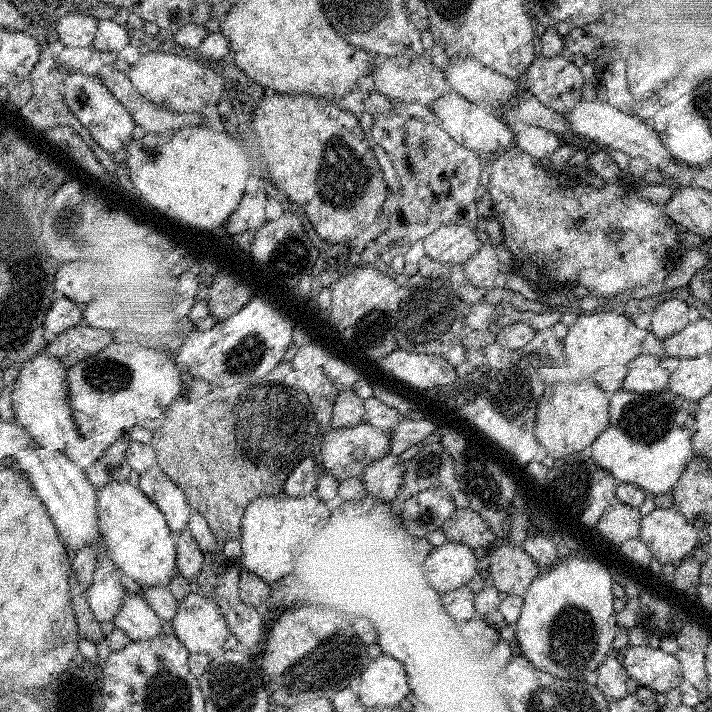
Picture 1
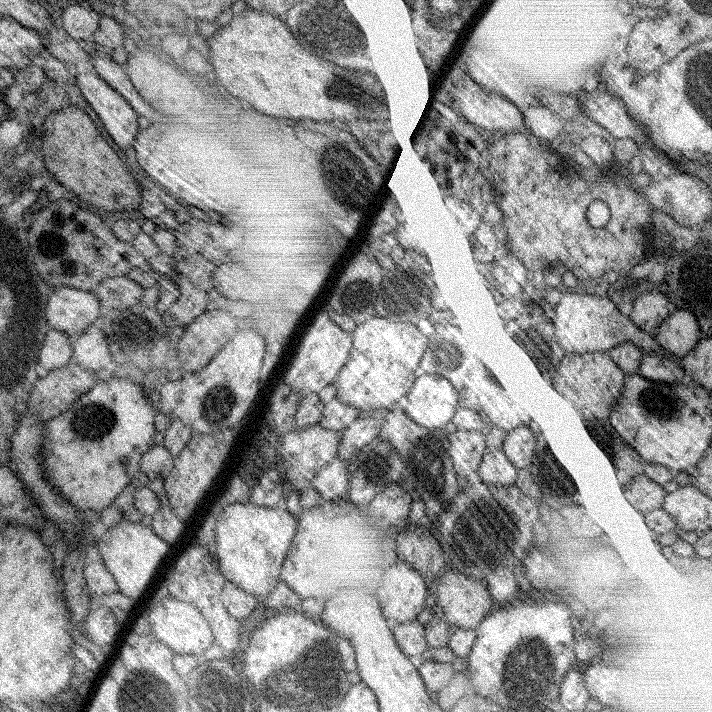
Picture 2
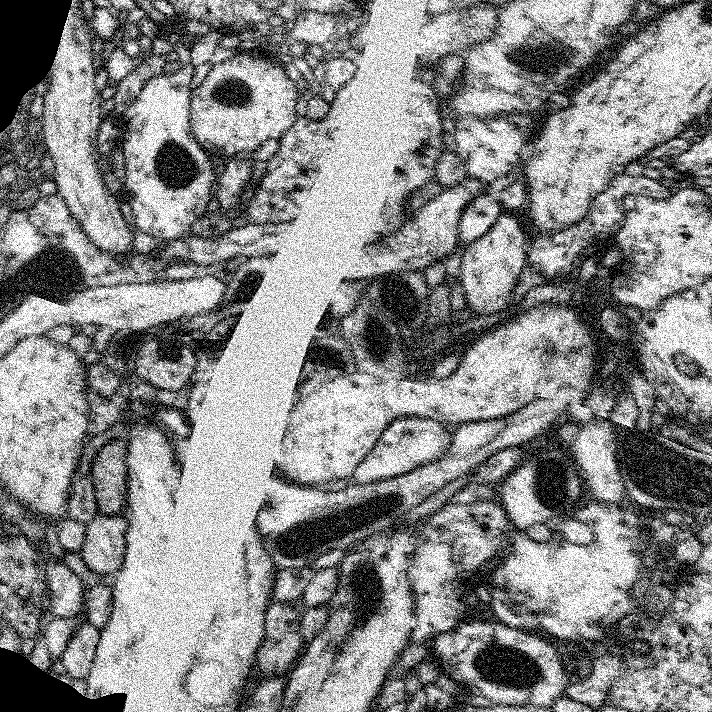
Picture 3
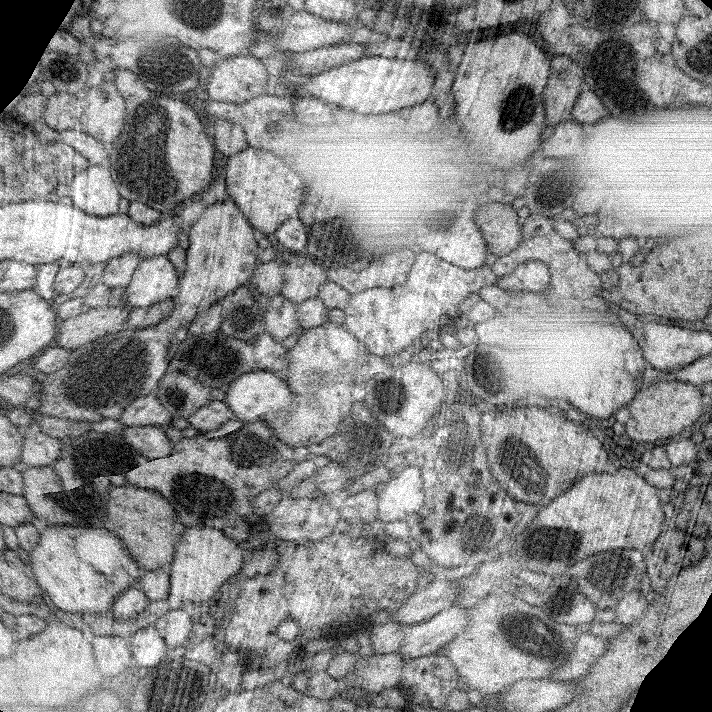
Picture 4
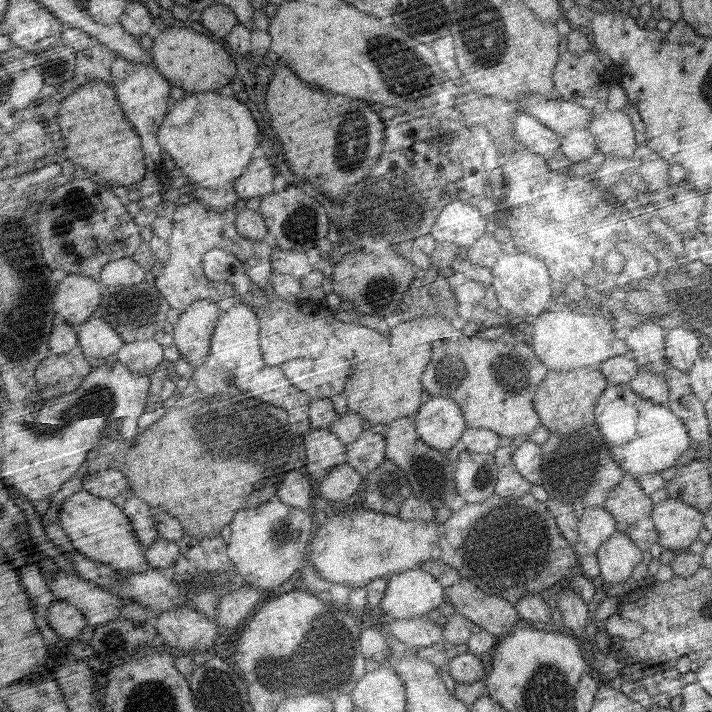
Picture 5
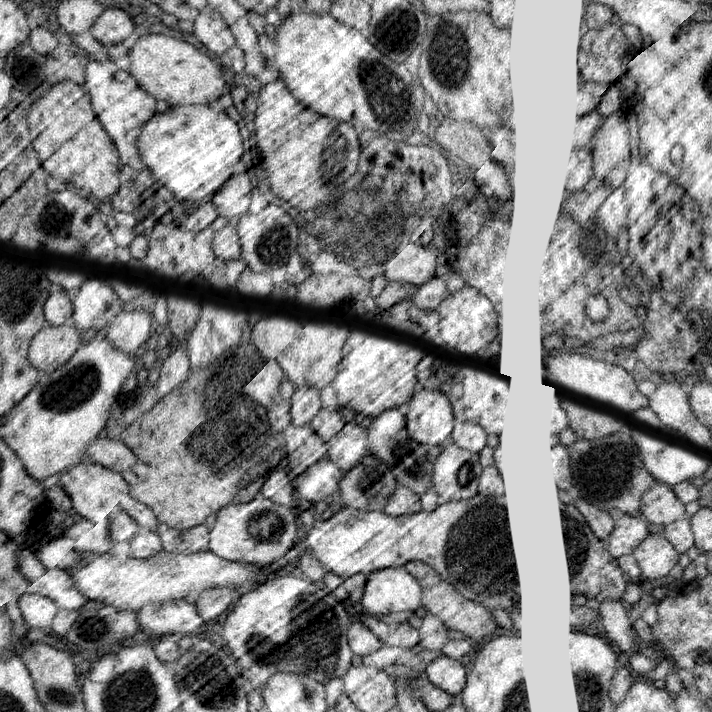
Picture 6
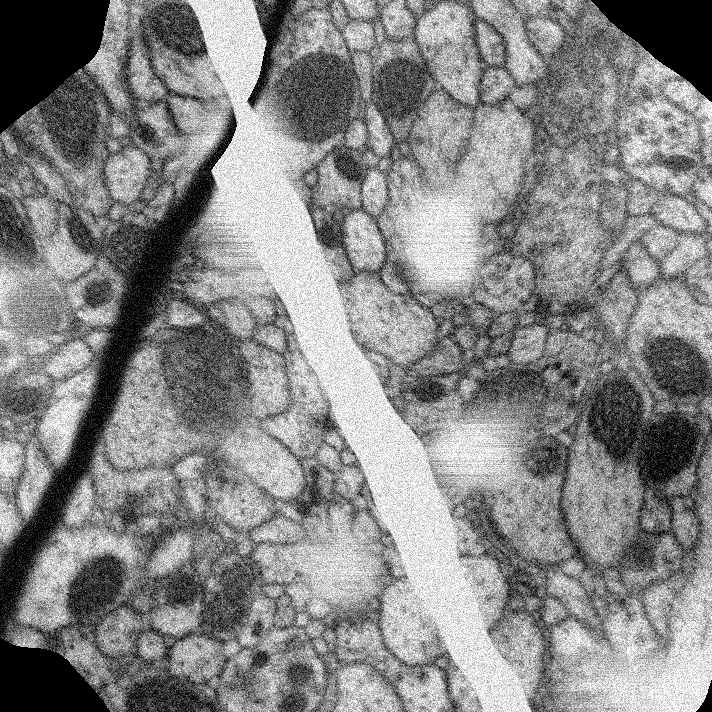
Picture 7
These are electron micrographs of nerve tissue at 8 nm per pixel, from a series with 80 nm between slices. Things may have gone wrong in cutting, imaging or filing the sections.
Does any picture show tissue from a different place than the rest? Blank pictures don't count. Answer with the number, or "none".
3

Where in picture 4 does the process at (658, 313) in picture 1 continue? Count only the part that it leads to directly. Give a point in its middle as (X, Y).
(175, 626)

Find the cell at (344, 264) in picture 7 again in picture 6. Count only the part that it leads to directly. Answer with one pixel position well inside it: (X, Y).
(386, 439)

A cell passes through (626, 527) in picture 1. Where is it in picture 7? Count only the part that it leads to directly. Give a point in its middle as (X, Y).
(396, 20)

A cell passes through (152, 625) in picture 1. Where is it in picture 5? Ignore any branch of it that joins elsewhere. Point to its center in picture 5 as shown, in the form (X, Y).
(98, 606)

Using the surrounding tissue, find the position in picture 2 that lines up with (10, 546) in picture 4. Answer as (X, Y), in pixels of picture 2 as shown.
(680, 484)

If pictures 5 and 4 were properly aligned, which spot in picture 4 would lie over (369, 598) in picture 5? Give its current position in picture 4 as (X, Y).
(176, 240)

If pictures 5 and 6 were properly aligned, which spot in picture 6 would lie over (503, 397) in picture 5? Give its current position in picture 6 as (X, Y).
(491, 391)

